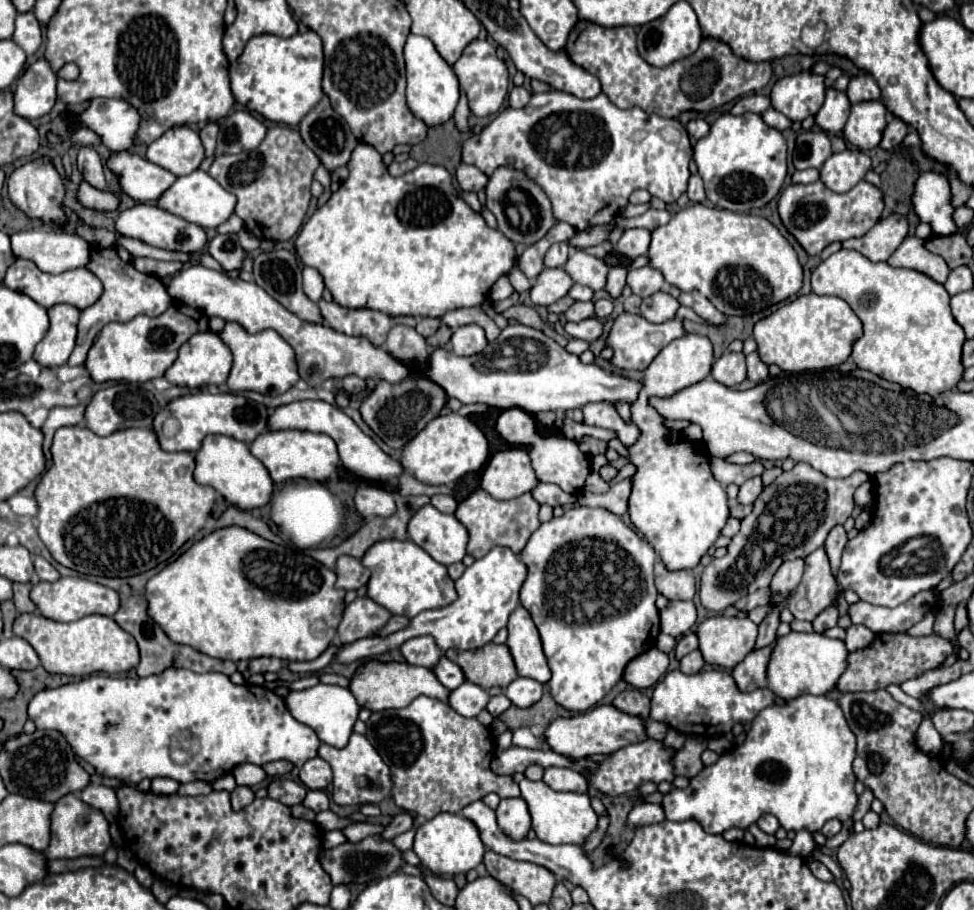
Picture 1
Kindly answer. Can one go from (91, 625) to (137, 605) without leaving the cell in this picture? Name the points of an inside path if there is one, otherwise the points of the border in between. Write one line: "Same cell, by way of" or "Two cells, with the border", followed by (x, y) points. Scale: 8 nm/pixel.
Two cells, with the border (112, 617), (117, 622), (117, 625), (133, 635), (137, 642), (140, 651), (140, 663), (136, 668)

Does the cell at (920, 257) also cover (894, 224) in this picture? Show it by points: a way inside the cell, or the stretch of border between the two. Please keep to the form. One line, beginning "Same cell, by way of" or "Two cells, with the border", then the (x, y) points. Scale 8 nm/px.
Two cells, with the border (887, 262), (889, 260), (889, 257), (895, 252), (895, 249), (897, 249), (897, 247), (899, 247), (899, 245), (901, 245), (901, 243), (908, 236)

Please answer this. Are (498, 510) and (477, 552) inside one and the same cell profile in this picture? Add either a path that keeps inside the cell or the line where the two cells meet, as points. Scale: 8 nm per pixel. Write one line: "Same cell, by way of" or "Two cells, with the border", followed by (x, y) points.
Same cell, by way of (488, 544)

